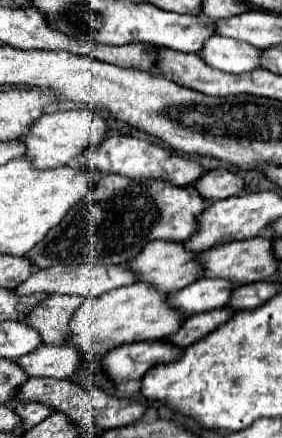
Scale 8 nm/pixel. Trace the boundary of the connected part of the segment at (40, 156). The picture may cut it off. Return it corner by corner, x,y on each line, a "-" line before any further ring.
71,109
39,117
35,123
31,123
29,131
19,137
19,141
25,145
25,157
31,161
33,169
51,169
81,159
85,147
103,141
105,135
107,135
107,123
103,115
97,115
87,109

